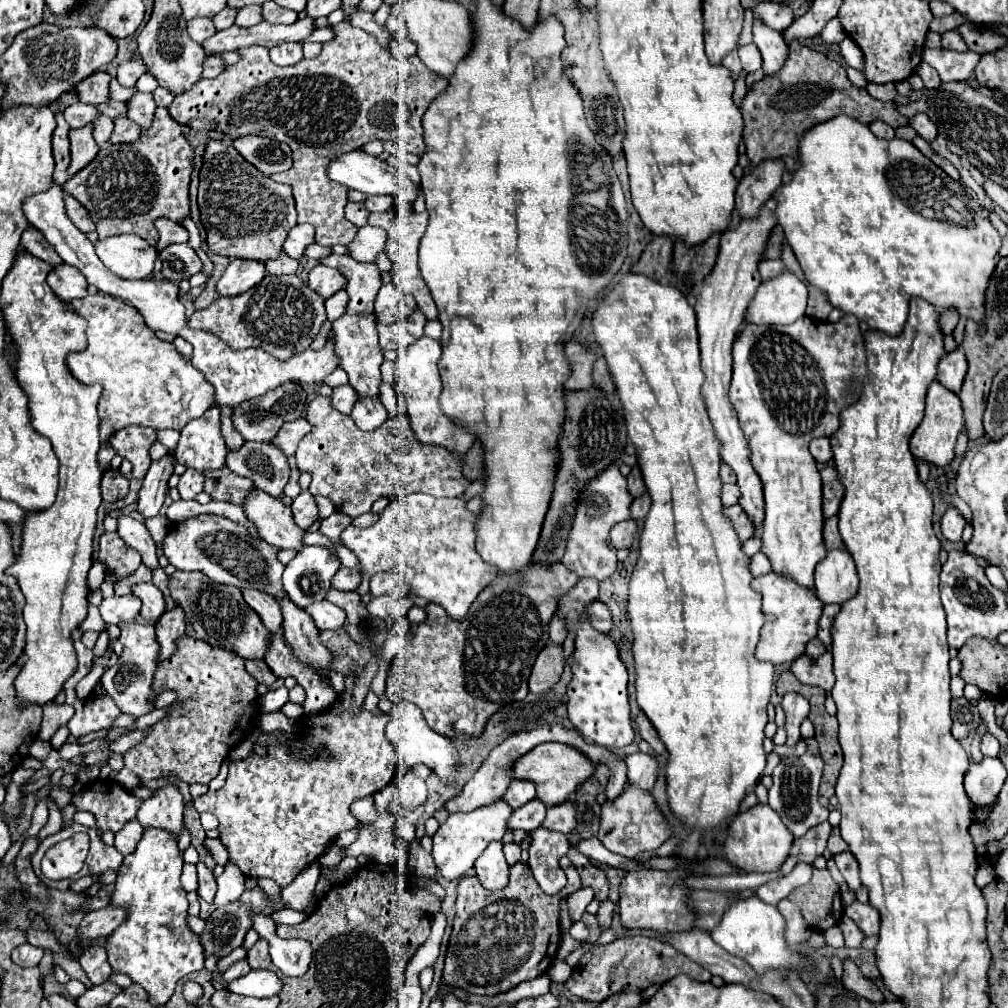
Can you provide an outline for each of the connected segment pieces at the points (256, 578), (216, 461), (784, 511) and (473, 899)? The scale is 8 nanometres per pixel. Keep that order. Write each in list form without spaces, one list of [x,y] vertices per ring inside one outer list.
[[[201,514],[197,518],[171,526],[167,538],[163,540],[163,552],[177,570],[199,570],[215,582],[233,584],[237,588],[257,588],[273,594],[275,598],[283,594],[283,564],[275,558],[277,548],[267,542],[253,540],[247,528],[223,516]]]
[[[215,406],[181,430],[181,438],[175,448],[177,462],[199,472],[225,466],[225,454],[227,446],[221,436],[221,412]]]
[[[809,316],[789,326],[757,326],[749,324],[733,342],[733,378],[729,388],[731,404],[739,414],[741,428],[751,444],[751,458],[765,490],[763,548],[777,574],[789,576],[801,586],[813,588],[813,570],[827,550],[821,538],[821,476],[817,462],[809,452],[813,438],[831,436],[839,426],[839,414],[849,402],[847,388],[865,374],[865,348],[859,320],[843,316],[839,322],[817,322]]]
[[[519,862],[509,868],[509,882],[501,890],[485,890],[475,876],[463,876],[457,888],[453,932],[445,956],[445,970],[443,970],[439,996],[447,994],[455,986],[473,994],[497,996],[501,992],[515,988],[519,982],[545,974],[551,966],[551,958],[555,958],[561,940],[559,900],[561,894],[549,896],[537,886],[537,880],[533,878],[527,862]]]

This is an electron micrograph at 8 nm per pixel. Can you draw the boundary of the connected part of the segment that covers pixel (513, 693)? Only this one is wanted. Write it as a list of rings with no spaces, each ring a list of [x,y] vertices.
[[[535,564],[525,568],[521,582],[495,578],[473,602],[463,622],[451,620],[441,606],[427,604],[427,620],[413,624],[413,638],[409,640],[403,656],[393,658],[393,674],[387,678],[383,696],[390,702],[409,700],[421,708],[427,724],[447,738],[479,738],[489,722],[491,714],[501,710],[505,704],[523,700],[529,694],[527,678],[537,654],[549,640],[549,620],[557,610],[561,594],[567,594],[575,584],[577,576],[565,570],[563,564]]]

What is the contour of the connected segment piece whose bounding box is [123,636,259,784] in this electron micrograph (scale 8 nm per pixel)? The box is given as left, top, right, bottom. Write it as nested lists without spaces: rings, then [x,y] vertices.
[[[183,636],[177,640],[177,652],[169,660],[161,662],[161,666],[157,668],[153,688],[157,694],[163,690],[175,690],[179,694],[179,700],[183,700],[185,704],[181,708],[175,708],[171,716],[163,722],[157,722],[141,744],[125,752],[125,768],[129,768],[141,780],[153,780],[171,774],[187,784],[209,784],[217,776],[223,758],[227,756],[227,750],[243,740],[243,732],[257,726],[257,680],[245,670],[245,660],[241,660],[241,656],[229,650],[215,648],[207,642]]]

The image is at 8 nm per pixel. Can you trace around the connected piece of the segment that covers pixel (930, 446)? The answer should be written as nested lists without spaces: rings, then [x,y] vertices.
[[[933,380],[927,390],[925,418],[911,436],[911,454],[933,466],[947,466],[955,458],[955,444],[961,428],[963,428],[963,408],[959,396],[941,386],[937,380]]]

